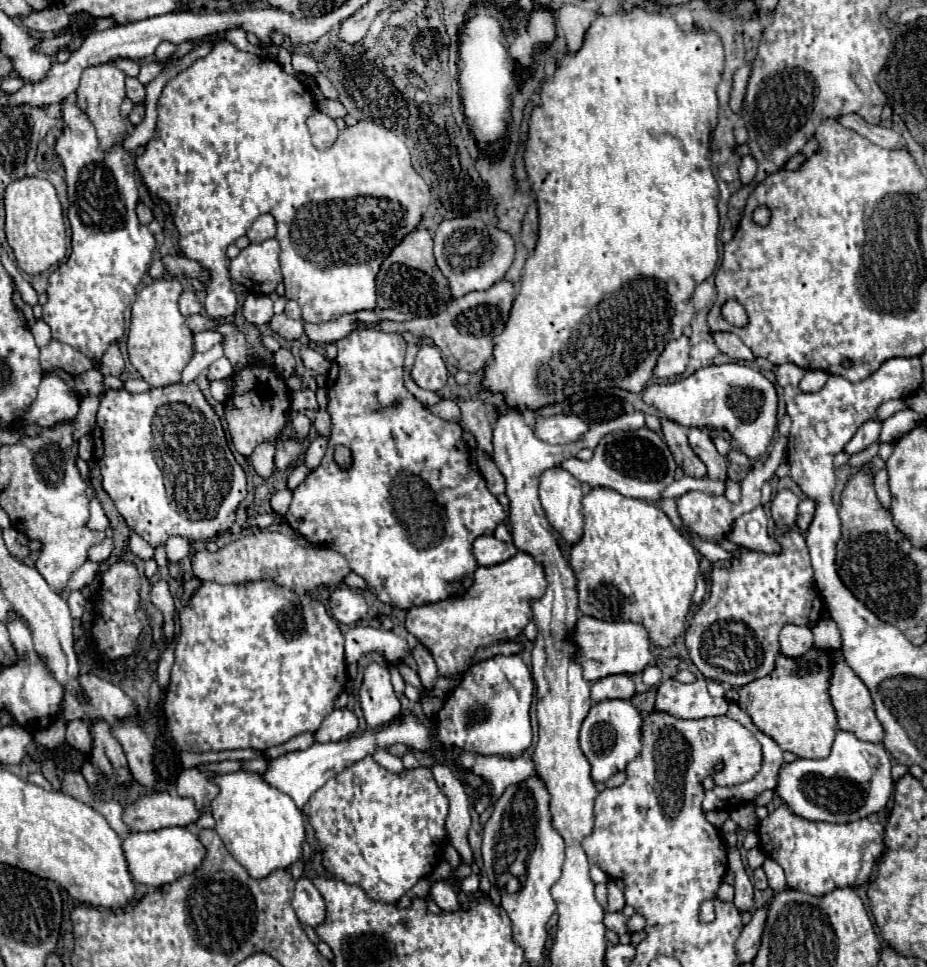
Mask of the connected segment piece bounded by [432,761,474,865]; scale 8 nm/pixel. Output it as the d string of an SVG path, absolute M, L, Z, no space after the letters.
M436 763L432 767L432 773L444 791L444 795L450 799L450 813L446 819L448 827L448 839L454 845L454 849L460 853L462 861L472 865L474 863L474 853L468 845L468 829L470 829L470 797L464 791L462 783L456 779L454 771L450 769L448 763Z

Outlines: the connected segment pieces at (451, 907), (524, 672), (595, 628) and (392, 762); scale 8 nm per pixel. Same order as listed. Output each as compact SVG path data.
M436 881L430 889L428 899L432 899L442 911L458 911L458 899L448 881Z
M496 655L472 665L436 717L438 741L444 747L458 747L476 755L520 757L532 743L528 717L532 691L532 673L520 655Z
M580 617L574 625L570 641L576 645L576 661L582 665L584 679L594 681L614 673L638 673L646 665L652 665L652 645L648 631L638 623L608 623L594 617Z
M378 747L378 749L372 753L372 757L374 757L380 765L384 765L388 771L394 771L394 773L400 773L400 769L404 767L400 757L396 757L396 755L388 753L388 751L386 751L386 749L382 749L382 747Z

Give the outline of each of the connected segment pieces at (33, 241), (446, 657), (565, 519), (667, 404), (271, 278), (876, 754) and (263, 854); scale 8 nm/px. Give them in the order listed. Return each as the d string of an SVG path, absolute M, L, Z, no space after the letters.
M24 177L12 181L4 193L4 207L6 207L6 229L4 229L6 239L16 255L18 267L24 273L28 275L42 273L64 259L66 255L64 215L56 189L48 179Z
M518 551L504 563L476 567L472 585L460 595L408 609L404 625L408 633L430 649L440 675L458 675L468 669L468 661L478 647L516 639L528 621L532 621L530 601L542 597L544 589L546 581L542 567L528 553Z
M554 467L540 479L540 503L548 523L560 533L566 545L580 541L584 531L582 487L568 471Z
M738 363L702 367L672 385L648 385L642 399L646 405L656 407L660 415L684 427L714 427L730 431L734 439L732 447L738 447L750 459L758 459L766 451L777 426L778 397L774 385L760 371Z
M268 239L264 243L250 243L230 261L230 277L242 283L250 293L270 295L282 281L280 271L280 243Z
M838 731L826 759L796 759L784 765L778 775L776 793L798 817L808 821L850 823L878 813L888 805L894 789L890 767L890 755L882 743L866 743L848 731Z
M228 773L228 775L216 775L216 785L220 787L220 793L212 801L212 815L216 819L216 833L224 841L226 849L232 853L232 857L246 867L250 877L262 879L268 873L276 869L288 869L292 863L296 863L302 857L302 845L304 845L304 815L296 807L296 803L278 791L276 787L268 785L260 773Z

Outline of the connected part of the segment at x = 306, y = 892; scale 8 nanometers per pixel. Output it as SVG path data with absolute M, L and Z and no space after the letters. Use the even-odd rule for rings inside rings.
M306 877L296 881L296 889L292 895L292 907L298 915L298 919L304 925L318 927L326 921L326 903L320 891L314 887L314 883Z

